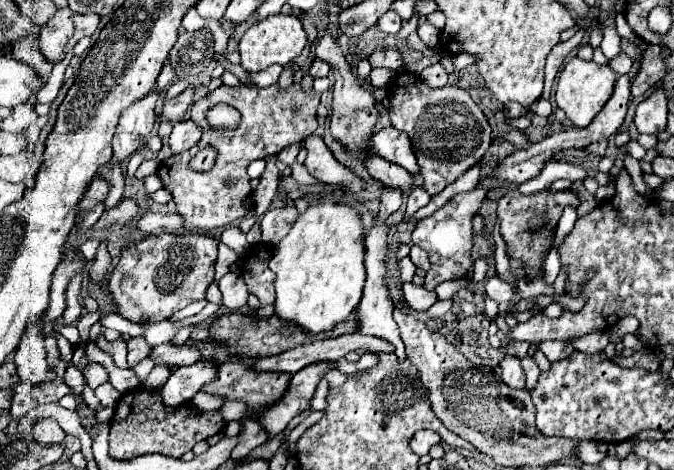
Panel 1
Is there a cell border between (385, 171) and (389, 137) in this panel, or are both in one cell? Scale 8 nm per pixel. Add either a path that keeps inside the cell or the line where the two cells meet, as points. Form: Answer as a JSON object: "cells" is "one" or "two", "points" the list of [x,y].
{"cells":"two","points":[[372,152],[381,156],[384,160],[392,162],[392,164],[405,168],[413,175]]}

